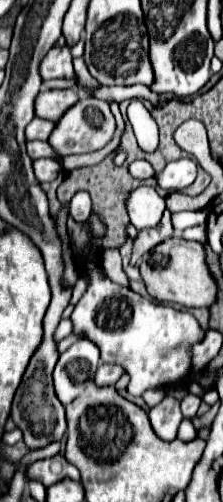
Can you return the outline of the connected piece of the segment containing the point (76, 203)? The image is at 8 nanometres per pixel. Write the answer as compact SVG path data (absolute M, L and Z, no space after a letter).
M81 191L81 193L75 193L73 199L71 199L71 209L69 209L69 215L77 221L77 223L83 223L89 219L89 213L91 213L91 197Z

